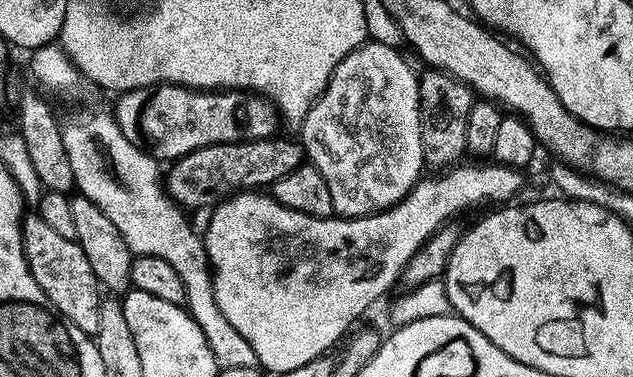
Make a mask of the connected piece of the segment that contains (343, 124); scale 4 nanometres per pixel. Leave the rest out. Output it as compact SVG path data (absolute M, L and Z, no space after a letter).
M364 42L353 52L350 52L345 59L341 59L334 68L333 75L327 81L323 94L313 103L313 107L305 115L301 126L301 144L306 160L321 171L325 183L329 186L329 195L333 198L335 213L341 217L370 217L373 213L379 213L383 209L393 207L406 195L413 186L421 180L424 172L423 156L421 155L421 123L419 122L419 78L418 74L409 67L408 63L397 53L396 46Z

